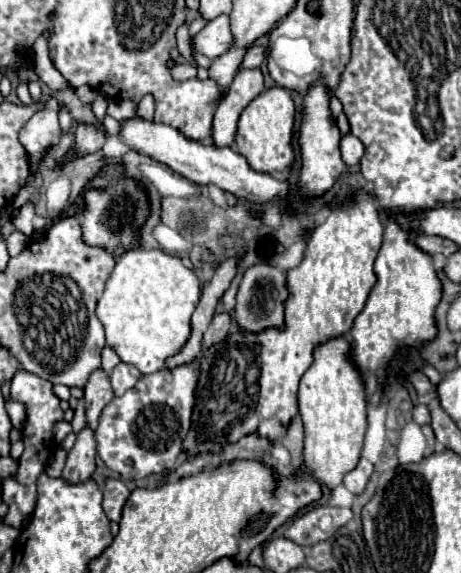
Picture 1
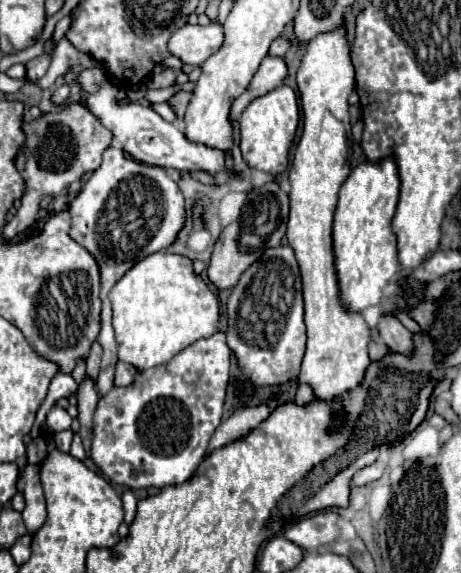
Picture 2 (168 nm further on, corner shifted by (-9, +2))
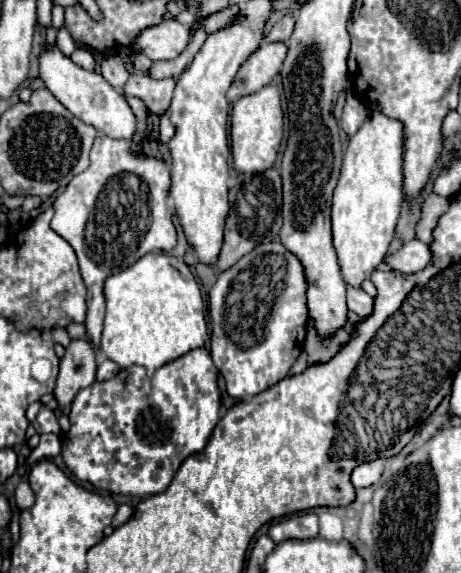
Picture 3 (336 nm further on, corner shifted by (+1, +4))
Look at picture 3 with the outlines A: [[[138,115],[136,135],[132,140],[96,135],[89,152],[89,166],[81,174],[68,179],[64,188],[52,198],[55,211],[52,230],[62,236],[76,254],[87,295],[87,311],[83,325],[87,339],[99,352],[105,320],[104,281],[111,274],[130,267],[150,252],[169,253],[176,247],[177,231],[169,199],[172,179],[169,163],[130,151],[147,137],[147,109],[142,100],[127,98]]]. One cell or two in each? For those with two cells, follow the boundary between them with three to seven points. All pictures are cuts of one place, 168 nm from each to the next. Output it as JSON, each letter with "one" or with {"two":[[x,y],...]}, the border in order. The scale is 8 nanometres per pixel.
{"A":"one"}

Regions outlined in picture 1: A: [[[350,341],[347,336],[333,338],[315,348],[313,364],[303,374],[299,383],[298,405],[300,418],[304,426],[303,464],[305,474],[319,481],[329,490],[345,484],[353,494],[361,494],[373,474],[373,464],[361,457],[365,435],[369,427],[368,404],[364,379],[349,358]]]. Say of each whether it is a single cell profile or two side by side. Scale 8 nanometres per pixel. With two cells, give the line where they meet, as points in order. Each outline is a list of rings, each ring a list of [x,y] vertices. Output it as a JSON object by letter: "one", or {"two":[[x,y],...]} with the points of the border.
{"A":{"two":[[361,457],[354,465],[354,468],[342,479],[342,483]]}}

